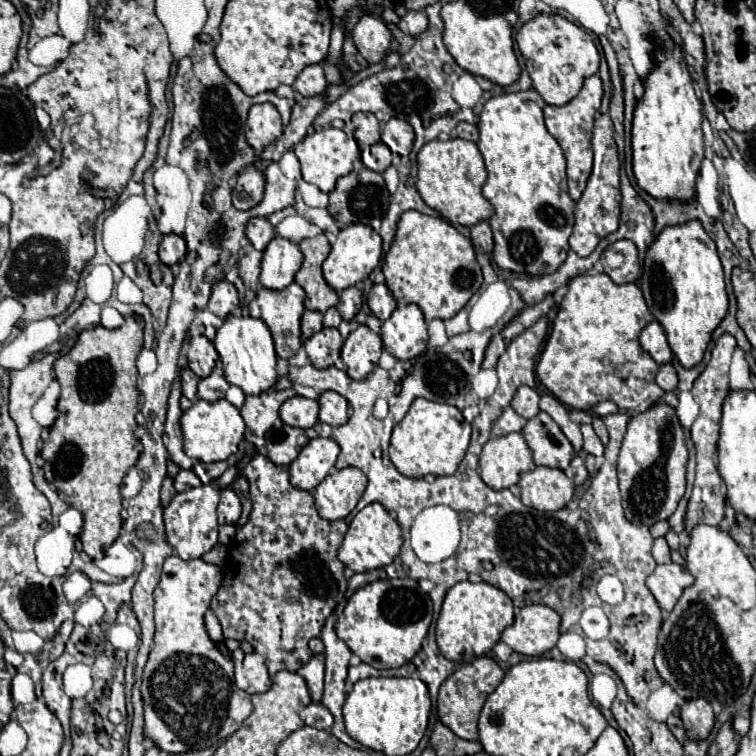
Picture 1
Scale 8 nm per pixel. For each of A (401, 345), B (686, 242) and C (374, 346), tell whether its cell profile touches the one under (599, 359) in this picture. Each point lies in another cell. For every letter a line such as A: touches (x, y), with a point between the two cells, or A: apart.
A: apart
B: touches (645, 301)
C: apart

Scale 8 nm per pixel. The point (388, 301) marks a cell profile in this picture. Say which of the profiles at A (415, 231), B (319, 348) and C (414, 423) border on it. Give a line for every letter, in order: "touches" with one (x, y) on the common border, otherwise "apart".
A: touches (391, 293)
B: apart
C: apart

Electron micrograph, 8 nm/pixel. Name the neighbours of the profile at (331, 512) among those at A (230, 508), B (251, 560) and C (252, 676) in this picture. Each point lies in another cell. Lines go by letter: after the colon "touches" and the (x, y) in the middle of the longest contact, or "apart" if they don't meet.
A: apart
B: touches (319, 513)
C: apart

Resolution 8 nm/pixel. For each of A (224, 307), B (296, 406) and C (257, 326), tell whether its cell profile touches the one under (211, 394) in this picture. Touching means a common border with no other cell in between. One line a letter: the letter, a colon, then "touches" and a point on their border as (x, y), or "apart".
A: apart
B: apart
C: touches (223, 373)

